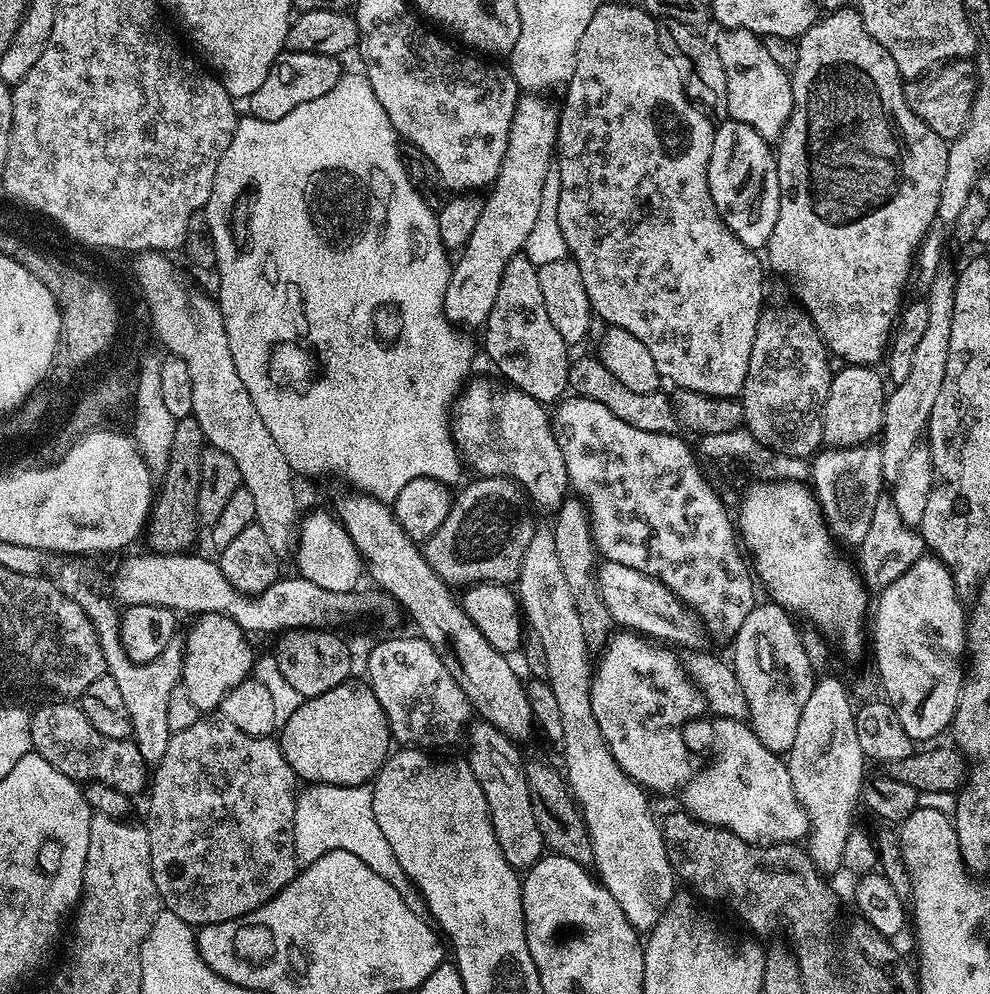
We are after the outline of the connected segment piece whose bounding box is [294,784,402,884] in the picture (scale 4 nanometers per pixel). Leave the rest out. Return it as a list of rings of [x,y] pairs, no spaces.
[[[312,784],[304,789],[296,797],[294,814],[296,858],[301,865],[307,866],[322,858],[322,854],[344,848],[360,856],[362,862],[366,862],[370,870],[382,874],[386,882],[396,884],[401,879],[398,858],[392,856],[390,842],[386,842],[382,838],[382,830],[378,830],[367,791],[328,784]]]

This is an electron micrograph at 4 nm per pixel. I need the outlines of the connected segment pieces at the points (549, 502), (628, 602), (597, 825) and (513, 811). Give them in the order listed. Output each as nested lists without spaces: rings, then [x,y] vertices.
[[[475,378],[469,379],[460,389],[450,413],[452,441],[463,463],[472,464],[477,477],[506,476],[515,480],[524,489],[529,501],[537,509],[540,507],[548,514],[556,513],[562,502],[570,496],[566,458],[562,458],[556,431],[552,429],[552,421],[549,409],[539,400],[530,398],[530,394],[519,392],[511,386],[504,386],[504,389],[495,388],[490,381]]]
[[[604,560],[596,574],[596,585],[600,587],[602,602],[606,602],[606,610],[610,610],[613,621],[621,629],[631,630],[656,642],[665,642],[677,649],[700,650],[705,647],[706,629],[700,623],[699,616],[662,582],[638,570],[630,570],[630,566],[622,566],[613,560]]]
[[[537,527],[534,538],[530,538],[530,546],[526,546],[526,554],[522,558],[522,570],[518,581],[518,603],[526,619],[527,627],[538,636],[547,655],[549,676],[547,683],[558,701],[559,713],[562,714],[564,764],[568,789],[576,802],[588,837],[592,843],[592,864],[598,879],[610,894],[614,894],[614,902],[622,906],[622,914],[630,921],[637,933],[648,934],[656,923],[664,916],[672,897],[677,895],[678,877],[672,871],[672,863],[668,861],[668,851],[664,845],[664,834],[658,820],[652,817],[652,808],[648,805],[649,793],[634,783],[616,762],[614,756],[598,730],[598,722],[594,722],[594,710],[590,710],[590,686],[592,685],[593,665],[588,664],[590,649],[582,634],[582,626],[578,619],[578,610],[574,610],[574,594],[570,594],[570,585],[566,583],[566,574],[562,574],[562,562],[558,562],[558,550],[554,546],[554,534],[551,527]]]
[[[487,722],[473,723],[467,729],[467,740],[466,759],[474,778],[478,778],[478,786],[482,786],[482,794],[486,794],[494,834],[498,838],[498,846],[502,846],[506,862],[510,862],[510,866],[517,870],[533,868],[545,855],[546,845],[542,830],[538,830],[538,822],[534,822],[528,779],[524,773],[526,760],[520,757],[516,749],[519,748],[517,741],[511,740],[505,732],[499,732],[493,724]]]

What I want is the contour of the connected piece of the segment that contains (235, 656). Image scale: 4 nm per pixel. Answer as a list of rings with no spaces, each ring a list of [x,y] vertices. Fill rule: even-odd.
[[[205,612],[197,615],[193,620],[196,621],[193,622],[188,637],[183,637],[182,640],[184,664],[180,668],[180,678],[182,687],[186,690],[186,694],[190,694],[194,706],[198,706],[198,710],[202,714],[212,714],[219,709],[226,694],[230,694],[230,690],[234,690],[234,686],[238,686],[253,675],[254,655],[252,656],[252,648],[248,645],[249,637],[238,626],[238,622],[234,622],[229,616],[223,616],[217,612]]]

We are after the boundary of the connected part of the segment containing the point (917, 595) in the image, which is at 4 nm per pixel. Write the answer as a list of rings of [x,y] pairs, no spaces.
[[[923,554],[918,559],[916,559],[916,561],[914,562],[914,566],[910,566],[910,570],[906,570],[906,574],[902,574],[902,578],[898,578],[894,582],[890,582],[890,586],[886,586],[884,588],[884,591],[879,593],[877,600],[880,601],[878,601],[877,604],[875,601],[874,604],[874,616],[876,612],[876,618],[873,620],[873,622],[871,619],[870,622],[870,652],[873,652],[873,654],[876,655],[876,672],[878,675],[880,675],[880,680],[878,679],[879,687],[884,687],[885,694],[883,693],[883,695],[886,697],[887,703],[892,705],[894,714],[898,714],[898,722],[902,722],[902,730],[906,730],[906,734],[910,734],[910,738],[913,740],[913,742],[920,742],[920,740],[928,740],[924,742],[935,741],[932,740],[935,738],[935,736],[940,736],[943,734],[943,732],[945,735],[945,733],[947,733],[949,729],[951,729],[952,719],[954,718],[954,714],[956,713],[956,707],[958,706],[958,694],[962,690],[962,686],[964,685],[964,678],[966,675],[966,612],[964,616],[964,608],[962,605],[960,605],[960,600],[962,600],[961,593],[956,591],[956,583],[954,582],[954,578],[950,574],[950,570],[946,567],[946,565],[934,555]]]

